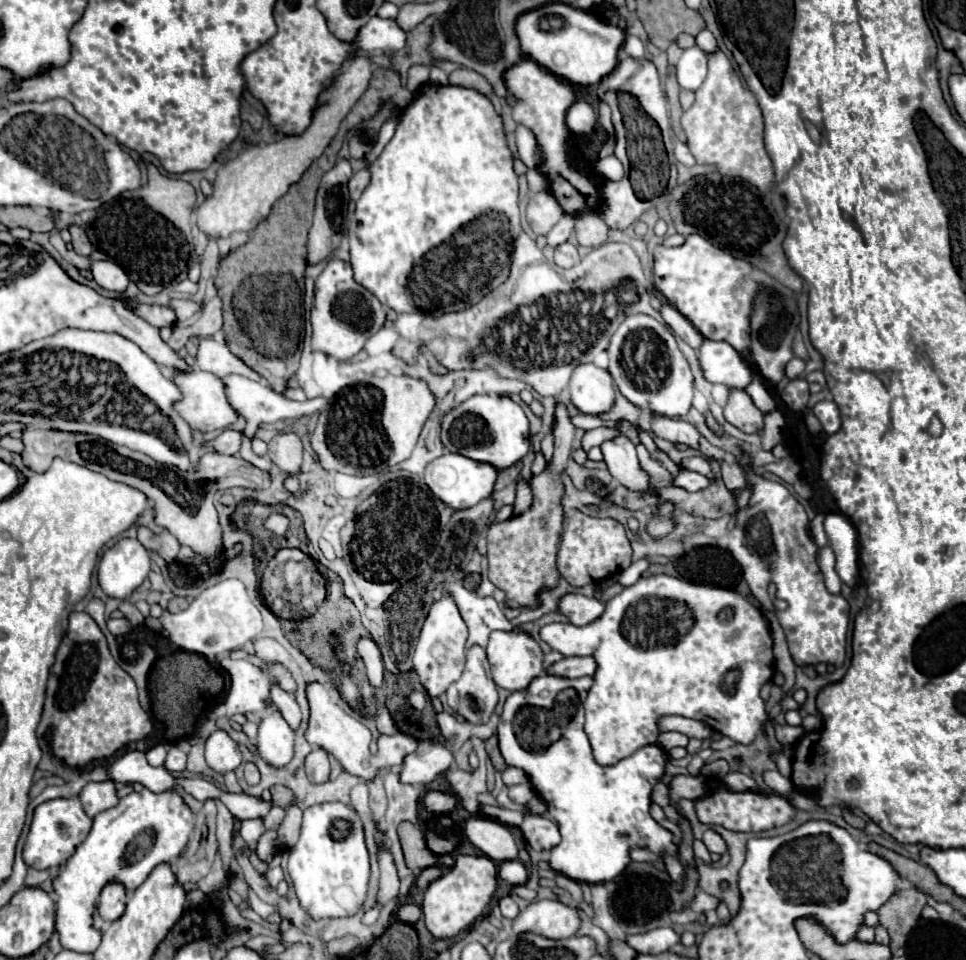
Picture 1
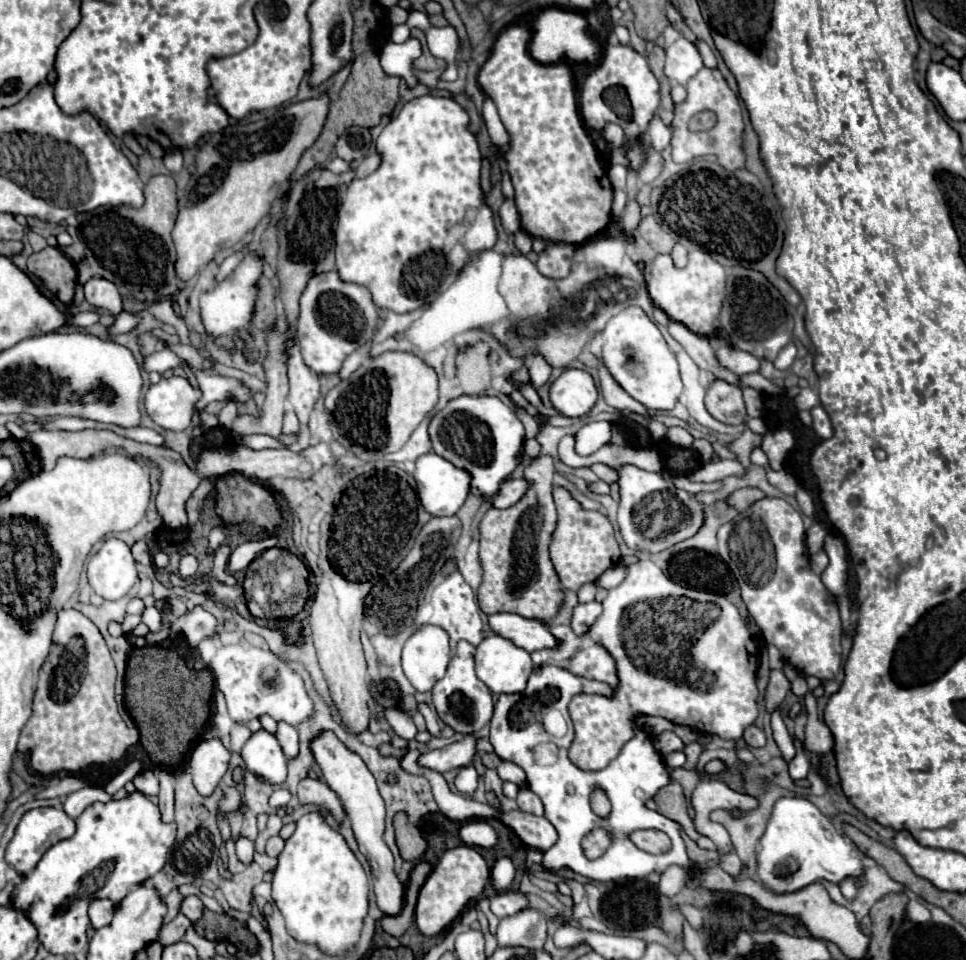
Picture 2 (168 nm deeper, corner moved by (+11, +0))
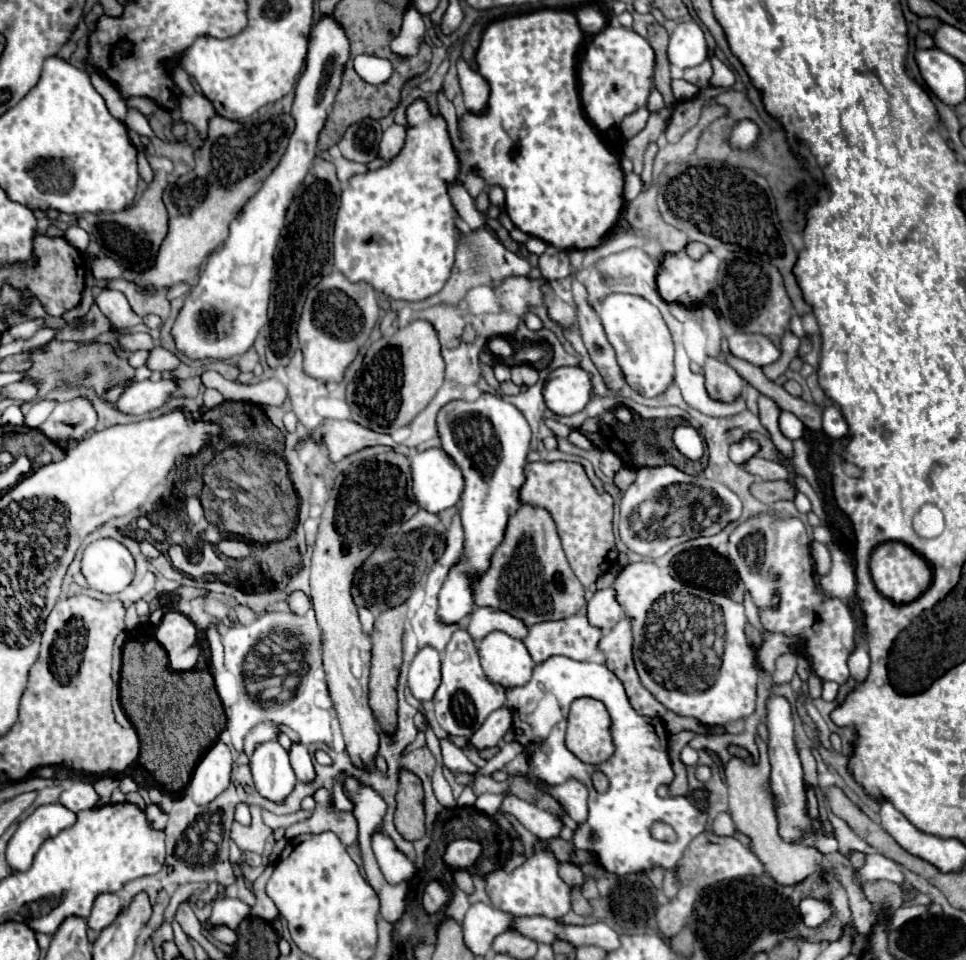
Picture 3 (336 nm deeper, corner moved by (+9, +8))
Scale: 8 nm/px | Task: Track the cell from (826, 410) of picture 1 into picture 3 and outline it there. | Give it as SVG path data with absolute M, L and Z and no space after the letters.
M826 406L824 408L824 432L832 440L840 440L848 434L848 424L846 424L838 406Z

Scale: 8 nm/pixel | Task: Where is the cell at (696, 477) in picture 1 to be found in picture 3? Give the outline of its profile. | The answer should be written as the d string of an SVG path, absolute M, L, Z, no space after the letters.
M752 458L746 464L746 470L764 480L788 480L790 478L790 472L784 464L776 460L766 460L766 458Z

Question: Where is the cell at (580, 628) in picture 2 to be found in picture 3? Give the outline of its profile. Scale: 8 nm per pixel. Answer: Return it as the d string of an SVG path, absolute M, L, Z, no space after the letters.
M612 586L594 592L592 600L588 602L590 624L602 628L604 632L610 632L622 616L624 616L624 610L620 608L620 604L616 600L616 590Z

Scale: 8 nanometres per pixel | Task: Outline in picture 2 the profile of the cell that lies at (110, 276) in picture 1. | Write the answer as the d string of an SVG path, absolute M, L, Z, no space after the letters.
M92 276L84 284L84 292L86 292L86 300L92 306L110 310L112 314L122 312L122 296L120 296L118 288L114 286L114 282L110 282L110 280L102 278L102 276Z

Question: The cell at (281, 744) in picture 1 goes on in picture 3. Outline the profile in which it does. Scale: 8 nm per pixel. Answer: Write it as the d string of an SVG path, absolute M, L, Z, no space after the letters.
M268 742L256 748L250 758L254 786L260 796L282 804L296 786L296 776L288 760L288 752L278 742Z

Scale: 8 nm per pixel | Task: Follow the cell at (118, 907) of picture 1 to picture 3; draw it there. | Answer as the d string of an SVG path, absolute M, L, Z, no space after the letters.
M100 894L94 900L92 914L88 916L88 928L100 932L108 924L112 924L120 912L122 912L122 902L116 894Z

